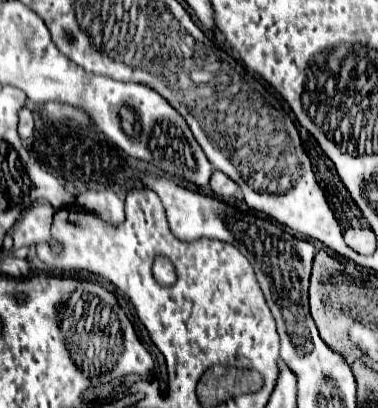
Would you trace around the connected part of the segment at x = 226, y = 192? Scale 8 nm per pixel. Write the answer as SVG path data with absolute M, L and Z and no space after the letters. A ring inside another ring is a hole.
M215 169L213 175L211 175L209 187L211 187L211 191L213 191L217 197L221 197L221 199L229 199L229 197L233 197L235 191L237 191L237 183L235 183L231 177L227 177L225 173L217 171L217 169Z

